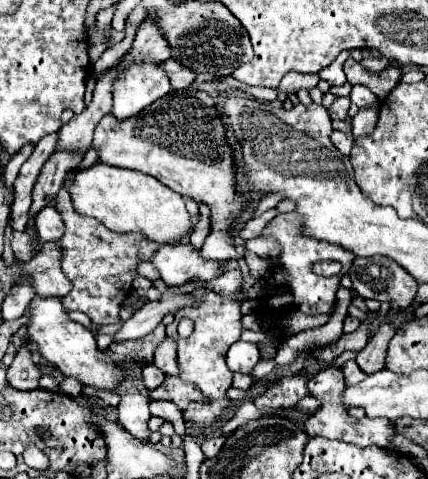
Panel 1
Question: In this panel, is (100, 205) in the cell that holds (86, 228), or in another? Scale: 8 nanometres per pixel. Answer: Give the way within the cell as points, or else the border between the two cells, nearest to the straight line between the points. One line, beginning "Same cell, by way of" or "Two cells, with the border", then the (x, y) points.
Two cells, with the border (71, 177), (72, 183), (69, 191), (73, 207), (77, 213), (96, 219), (105, 227), (111, 229), (111, 231), (140, 233), (145, 237)

